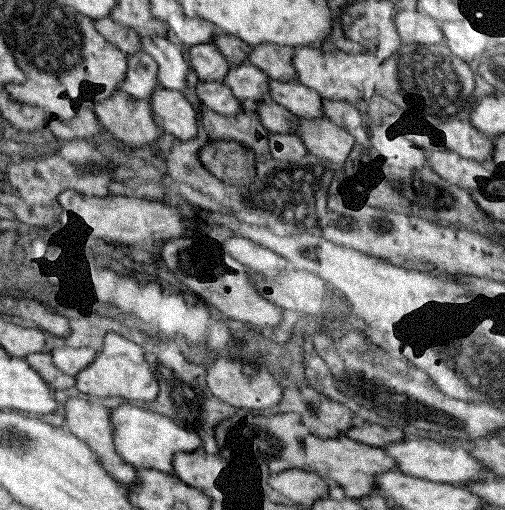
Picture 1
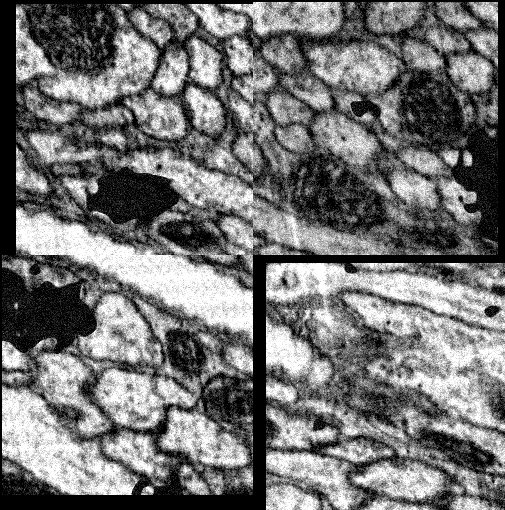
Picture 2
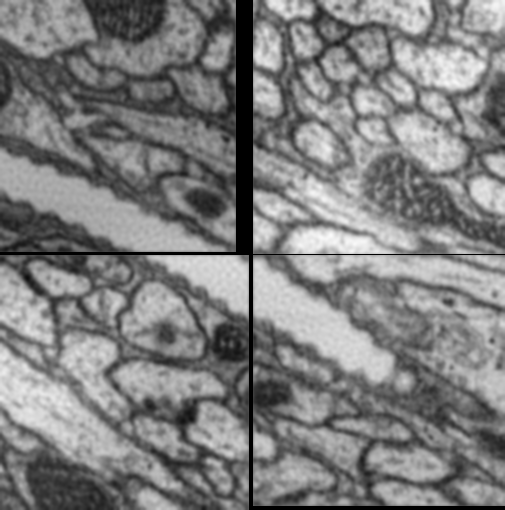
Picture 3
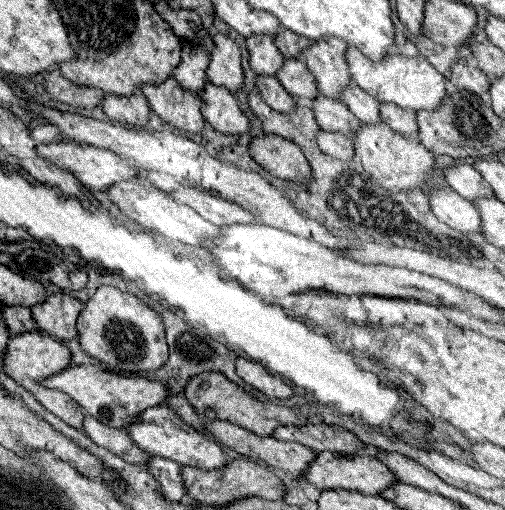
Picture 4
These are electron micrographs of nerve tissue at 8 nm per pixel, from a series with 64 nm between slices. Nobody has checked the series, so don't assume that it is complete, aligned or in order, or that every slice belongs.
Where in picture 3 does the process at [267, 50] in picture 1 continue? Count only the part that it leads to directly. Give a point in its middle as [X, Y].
[371, 47]

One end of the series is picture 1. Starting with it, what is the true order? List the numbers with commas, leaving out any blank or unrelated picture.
1, 2, 3, 4

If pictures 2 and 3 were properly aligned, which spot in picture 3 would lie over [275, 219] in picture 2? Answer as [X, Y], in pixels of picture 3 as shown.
[342, 205]

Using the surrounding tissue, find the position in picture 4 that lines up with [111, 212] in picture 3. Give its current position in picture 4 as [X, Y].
[80, 224]

